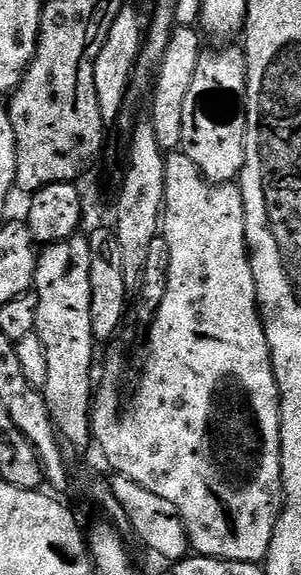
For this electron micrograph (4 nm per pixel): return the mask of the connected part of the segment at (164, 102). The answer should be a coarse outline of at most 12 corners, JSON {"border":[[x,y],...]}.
{"border":[[176,26],[154,75],[149,120],[165,152],[181,147],[185,99],[205,46]]}

